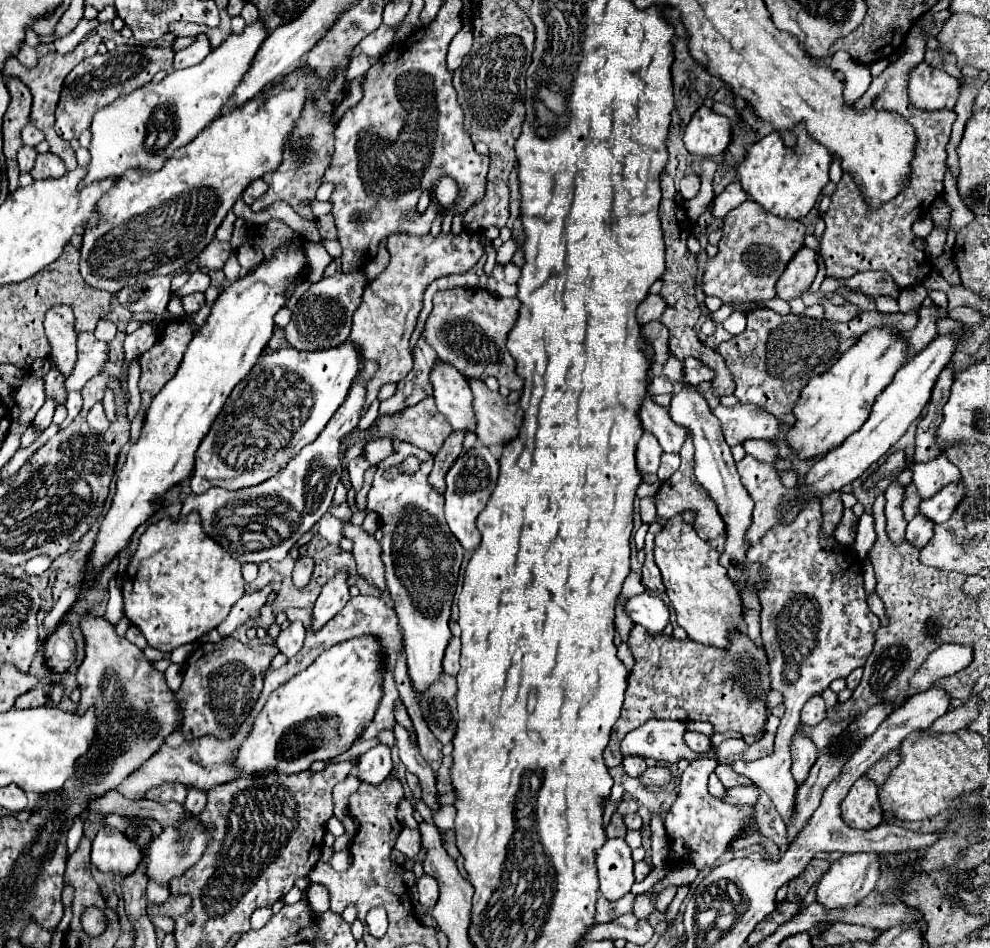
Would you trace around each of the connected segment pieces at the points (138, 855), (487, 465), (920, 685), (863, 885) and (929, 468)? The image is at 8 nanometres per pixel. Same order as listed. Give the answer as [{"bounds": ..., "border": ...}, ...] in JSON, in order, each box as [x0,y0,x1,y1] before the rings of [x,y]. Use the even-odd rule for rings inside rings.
[{"bounds":[91,825,145,877],"border":[[[109,825],[101,827],[93,839],[91,863],[101,873],[113,873],[117,877],[127,877],[135,873],[139,863],[143,861],[145,851],[123,831],[113,829]]]},{"bounds":[445,445,499,551],"border":[[[475,445],[473,449],[461,453],[445,475],[445,485],[447,485],[447,489],[445,489],[445,519],[447,519],[447,525],[453,531],[453,535],[459,539],[459,543],[467,551],[473,551],[477,547],[477,543],[481,541],[479,531],[475,527],[475,519],[483,511],[485,503],[489,501],[489,495],[495,487],[497,475],[499,475],[497,459],[485,445]]]},{"bounds":[909,645,973,693],"border":[[[941,645],[927,657],[921,671],[917,671],[917,675],[911,679],[913,689],[909,693],[927,691],[937,679],[965,669],[971,663],[971,659],[973,651],[965,645]]]},{"bounds":[817,853,881,909],"border":[[[845,853],[837,859],[831,869],[823,875],[817,887],[817,901],[827,909],[857,905],[863,897],[867,897],[881,877],[881,855],[877,853]]]},{"bounds":[911,453,961,499],"border":[[[941,453],[937,459],[929,463],[913,463],[911,471],[913,471],[913,485],[917,487],[917,495],[921,499],[929,499],[949,483],[961,481],[961,471],[947,459],[945,453]],[[945,467],[947,467],[947,477],[941,475]]]}]

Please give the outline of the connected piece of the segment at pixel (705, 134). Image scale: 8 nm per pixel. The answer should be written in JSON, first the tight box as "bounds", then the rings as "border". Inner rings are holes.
{"bounds":[685,107,731,157],"border":[[[699,107],[685,127],[685,147],[695,157],[721,155],[731,139],[731,121],[709,107]]]}

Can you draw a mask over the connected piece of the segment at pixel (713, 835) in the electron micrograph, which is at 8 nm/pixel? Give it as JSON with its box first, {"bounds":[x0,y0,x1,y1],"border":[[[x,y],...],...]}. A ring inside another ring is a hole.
{"bounds":[665,745,757,871],"border":[[[711,745],[705,753],[701,753],[701,759],[689,763],[689,767],[683,771],[679,795],[665,817],[665,829],[671,839],[669,859],[693,863],[699,871],[711,867],[727,851],[731,841],[737,839],[737,835],[743,835],[757,827],[753,821],[751,807],[727,805],[709,795],[707,777],[715,771],[715,767],[717,767],[717,747]]]}

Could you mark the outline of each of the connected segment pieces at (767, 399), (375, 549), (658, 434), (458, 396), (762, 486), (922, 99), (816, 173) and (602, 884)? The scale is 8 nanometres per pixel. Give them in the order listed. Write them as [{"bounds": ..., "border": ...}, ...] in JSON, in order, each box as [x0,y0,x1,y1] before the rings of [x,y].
[{"bounds":[717,309,917,425],"border":[[[755,309],[747,315],[747,329],[737,337],[721,343],[717,351],[723,355],[733,381],[735,381],[735,397],[741,403],[753,403],[763,407],[765,411],[779,415],[779,419],[787,425],[795,425],[793,407],[807,385],[807,381],[815,375],[825,373],[865,331],[877,325],[889,325],[895,331],[911,331],[917,323],[917,311],[907,313],[879,313],[867,311],[859,313],[855,319],[847,323],[831,323],[819,321],[805,315],[779,315],[771,309]]]},{"bounds":[345,523,385,591],"border":[[[345,523],[345,537],[355,543],[353,555],[357,561],[357,571],[367,581],[385,591],[385,565],[381,561],[381,543],[375,537],[367,535],[361,527],[355,527],[351,523]]]},{"bounds":[641,397,687,453],"border":[[[645,397],[645,403],[641,407],[641,421],[643,421],[643,429],[655,435],[655,439],[659,441],[665,453],[679,453],[687,429],[675,423],[665,407],[659,407],[651,401],[651,397]]]},{"bounds":[429,359,475,431],"border":[[[437,359],[429,375],[437,409],[447,417],[453,429],[475,431],[473,423],[473,393],[467,379],[447,361]]]},{"bounds":[737,455,797,545],"border":[[[749,455],[737,463],[737,471],[741,475],[745,489],[755,501],[753,523],[747,529],[745,541],[749,541],[749,545],[757,545],[761,537],[779,521],[781,507],[793,495],[797,495],[797,487],[783,487],[775,467],[761,463]]]},{"bounds":[909,61,959,109],"border":[[[921,61],[909,71],[909,101],[917,109],[953,109],[959,97],[959,79]]]},{"bounds":[737,123,831,219],"border":[[[805,123],[795,125],[793,135],[795,147],[787,147],[777,131],[753,143],[737,173],[747,195],[761,207],[765,207],[769,213],[779,217],[801,219],[815,207],[823,187],[829,183],[831,153],[809,137]]]},{"bounds":[597,839,635,901],"border":[[[607,839],[597,851],[597,873],[599,889],[609,901],[617,901],[631,891],[635,883],[633,859],[625,839]]]}]

